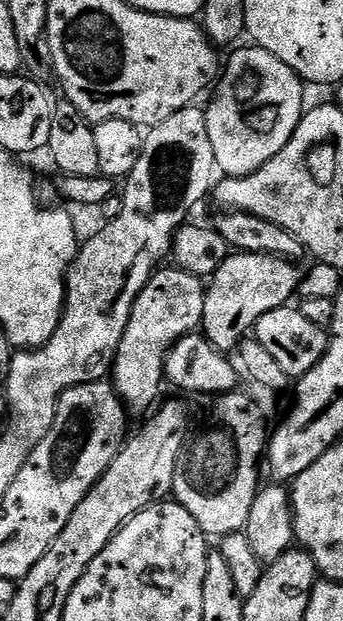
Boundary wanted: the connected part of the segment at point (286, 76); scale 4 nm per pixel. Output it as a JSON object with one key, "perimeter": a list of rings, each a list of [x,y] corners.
{"perimeter":[[[255,45],[247,46],[241,51],[233,50],[233,55],[226,59],[222,74],[211,92],[212,100],[204,111],[206,129],[210,133],[210,145],[214,149],[217,168],[228,177],[249,175],[262,169],[262,165],[266,165],[266,161],[273,159],[284,148],[286,141],[290,141],[306,107],[303,91],[305,88],[300,76],[294,74],[286,65],[282,65],[282,61],[274,57],[274,53],[266,53],[266,49]]]}

